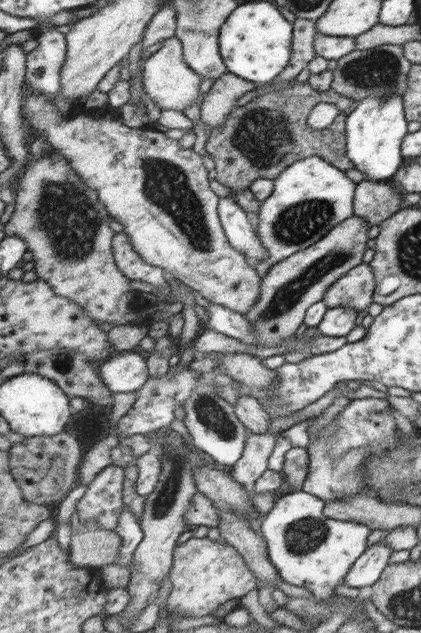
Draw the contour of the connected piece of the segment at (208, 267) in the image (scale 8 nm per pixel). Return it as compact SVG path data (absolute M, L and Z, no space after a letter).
M28 85L25 86L23 90L23 115L25 115L27 122L37 131L41 132L42 135L47 137L47 145L59 149L66 156L66 161L71 164L71 167L75 169L75 172L79 174L79 177L81 177L85 183L91 188L99 191L99 200L108 208L108 211L111 213L114 220L122 223L124 226L123 232L129 235L133 249L143 257L143 260L146 260L151 266L164 268L172 277L181 280L191 289L199 292L211 303L226 306L235 312L243 314L254 308L258 303L258 298L262 296L263 279L261 279L259 272L257 272L253 266L249 266L247 257L235 249L227 239L227 234L225 233L220 214L218 213L218 206L222 197L220 197L217 192L214 192L211 189L211 186L209 186L209 170L204 164L203 156L199 156L197 152L193 152L191 149L185 150L185 148L181 148L177 140L171 140L167 134L155 131L151 127L145 128L144 130L137 130L137 128L132 128L129 125L125 126L125 124L123 124L121 120L117 120L113 114L109 114L109 116L97 116L97 114L95 114L95 116L93 116L93 114L85 114L85 112L83 112L83 114L65 118L65 116L61 114L61 110L59 110L47 96L35 92L33 88Z

